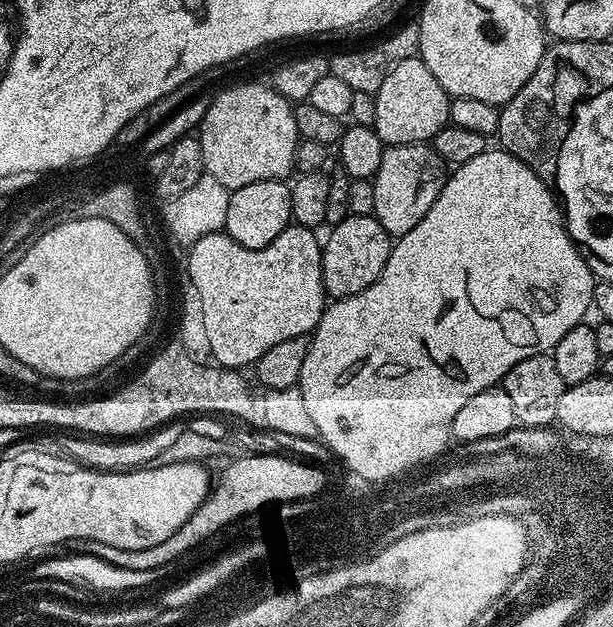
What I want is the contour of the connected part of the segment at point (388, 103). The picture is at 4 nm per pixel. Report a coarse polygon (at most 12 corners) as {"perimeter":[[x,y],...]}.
{"perimeter":[[418,57],[374,92],[385,145],[427,143],[451,99]]}

